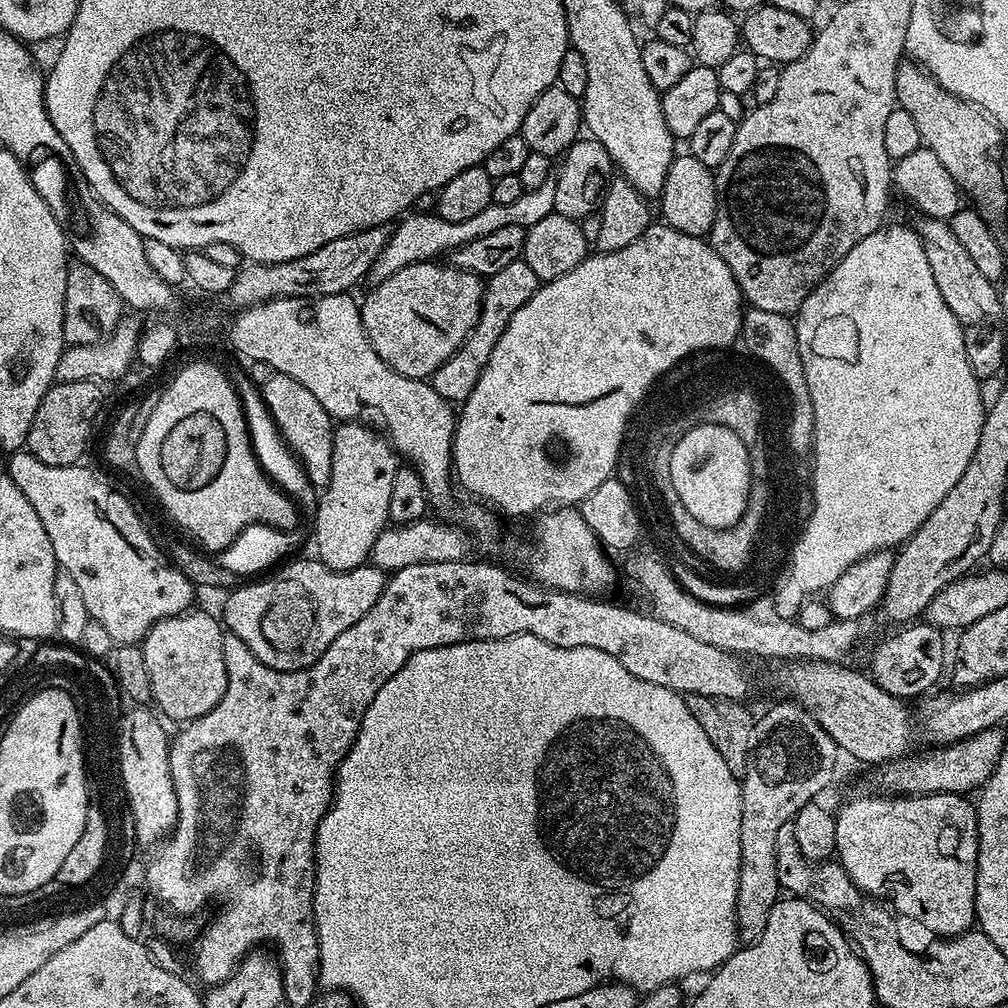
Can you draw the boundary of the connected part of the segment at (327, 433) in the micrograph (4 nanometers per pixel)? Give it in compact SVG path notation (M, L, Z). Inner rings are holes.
M273 372L266 383L259 385L259 391L282 440L294 453L306 478L316 490L327 488L332 465L332 415L314 394L310 394L310 390L306 390L306 386L302 386L302 382L294 382L294 378L281 372Z

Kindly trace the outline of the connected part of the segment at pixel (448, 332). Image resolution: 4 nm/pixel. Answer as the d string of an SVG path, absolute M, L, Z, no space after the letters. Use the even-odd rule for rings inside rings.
M421 262L398 270L398 274L390 274L390 278L375 285L371 291L360 304L362 326L370 338L370 346L374 348L378 358L398 374L415 380L428 380L434 370L438 370L438 366L442 366L442 362L450 358L450 354L459 350L478 322L484 284L481 277L461 268L451 267L447 263Z

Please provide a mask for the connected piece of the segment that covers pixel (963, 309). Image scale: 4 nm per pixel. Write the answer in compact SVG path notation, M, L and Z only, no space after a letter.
M931 218L921 221L920 225L915 225L914 231L920 235L920 241L926 250L926 262L930 262L930 274L934 274L938 294L942 294L946 306L950 306L950 310L964 326L999 321L1000 294L997 285L988 280L982 270L978 270L970 253L962 247L962 242L958 242L951 223Z

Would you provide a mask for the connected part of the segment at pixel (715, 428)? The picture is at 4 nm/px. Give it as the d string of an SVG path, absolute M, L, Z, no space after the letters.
M717 424L686 429L671 445L667 466L678 498L682 498L686 510L698 522L715 528L733 528L743 518L750 494L752 465L746 446L734 430Z

